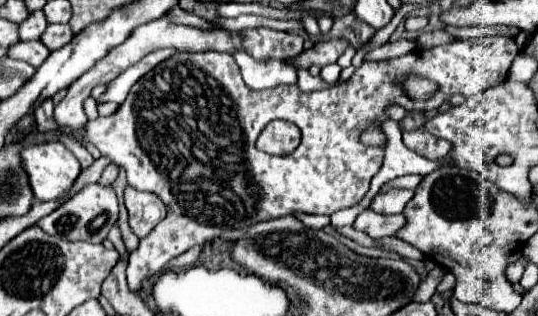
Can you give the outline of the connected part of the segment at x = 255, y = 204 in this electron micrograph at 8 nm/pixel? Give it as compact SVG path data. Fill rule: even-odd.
M496 35L454 41L450 45L440 45L426 51L412 51L395 59L362 63L362 67L356 69L348 81L330 89L304 93L298 89L298 85L278 85L262 91L248 89L232 55L174 53L170 59L162 61L148 75L134 83L126 101L114 115L88 119L84 133L80 135L76 135L70 127L60 127L60 131L68 133L82 145L92 143L104 157L112 157L116 165L126 169L128 183L134 189L158 195L168 209L166 219L160 221L148 237L140 239L138 249L128 257L128 289L138 293L142 283L158 275L170 259L186 253L194 245L204 245L206 241L218 239L222 231L250 227L258 221L294 215L296 211L332 215L338 209L358 205L368 193L372 177L380 171L386 149L386 145L372 147L360 141L360 135L366 127L376 125L382 129L382 123L388 121L386 109L390 105L402 105L404 109L438 109L454 93L472 97L488 87L500 85L506 81L508 69L516 55L518 47L510 37ZM410 73L436 81L440 85L440 93L436 93L432 101L408 101L399 81ZM275 119L292 121L302 131L300 145L288 155L262 153L254 145L264 127ZM190 157L196 157L204 165L200 175L190 173Z

